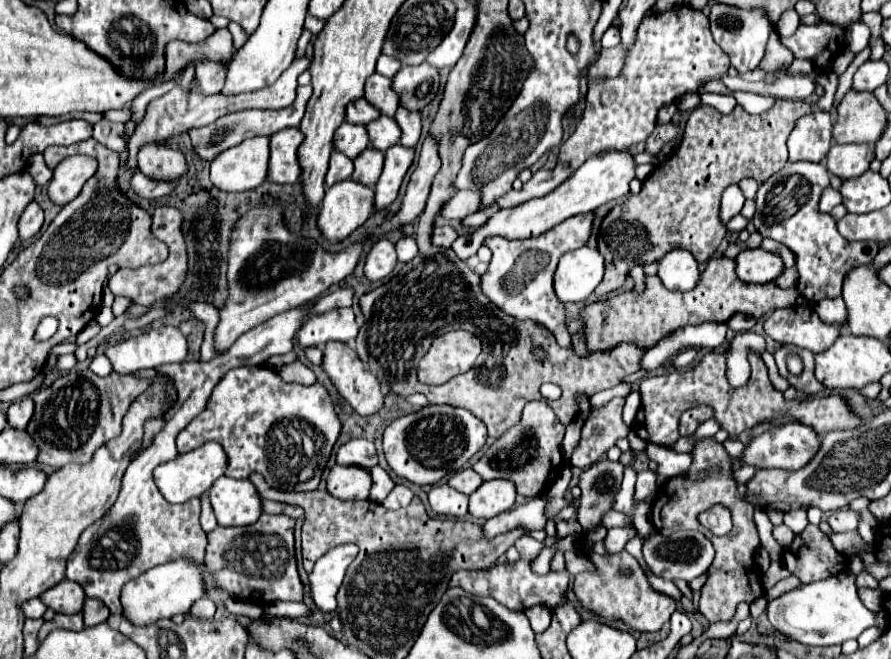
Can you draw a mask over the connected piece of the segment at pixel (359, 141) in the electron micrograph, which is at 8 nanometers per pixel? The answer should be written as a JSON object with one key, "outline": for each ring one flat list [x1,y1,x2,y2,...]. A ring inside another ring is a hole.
{"outline":[[343,123,333,137,333,149,341,151,349,159,355,159,369,145,369,137,363,125]]}

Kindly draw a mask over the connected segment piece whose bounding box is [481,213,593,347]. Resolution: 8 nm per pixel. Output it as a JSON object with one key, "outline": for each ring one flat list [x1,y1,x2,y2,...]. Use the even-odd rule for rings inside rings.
{"outline":[[593,213,575,215,571,219,565,219,563,223,555,225,551,231,531,237,531,239,517,239,507,241,499,237,487,239,487,247,493,251,493,259,489,261,487,273,481,275,481,291,487,299,491,299,493,305,497,305,505,315,511,315,519,321,535,321,545,325,557,341,563,347,571,345,569,329,567,329,567,309,563,303,557,301,557,295,553,291,553,273,557,267,559,257,565,251,573,251,581,245,585,245,591,229]]}

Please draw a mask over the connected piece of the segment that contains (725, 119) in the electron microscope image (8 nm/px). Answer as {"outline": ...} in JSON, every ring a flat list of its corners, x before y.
{"outline":[[775,99,773,107,761,115,749,115,739,105,729,115,719,113,715,107,709,105,695,107,683,131,683,141,677,145,675,153,653,169,653,173,643,181,643,187,637,195,629,195,603,217,597,235,597,247,605,257,605,277,595,289,597,295,607,295,611,291,621,289,629,275,631,265,657,263,673,249,691,251,691,255,701,265,707,263,717,251,721,239,725,237,725,227,717,219,721,193,731,183,738,183,745,177,755,177,758,183,763,183,769,175,779,171,787,163,785,143,789,133,793,131,795,123,809,113,811,113,811,105,807,101,791,101,791,99]]}

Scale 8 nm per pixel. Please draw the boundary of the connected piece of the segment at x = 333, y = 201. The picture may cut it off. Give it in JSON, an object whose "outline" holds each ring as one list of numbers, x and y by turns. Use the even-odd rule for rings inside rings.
{"outline":[[351,179,325,191,317,227,331,243,339,243,361,227,373,213,373,189]]}

